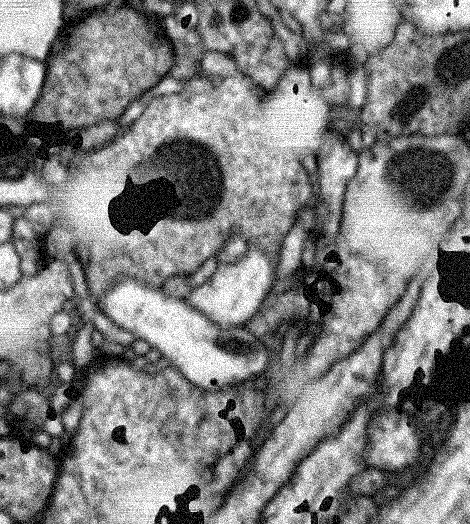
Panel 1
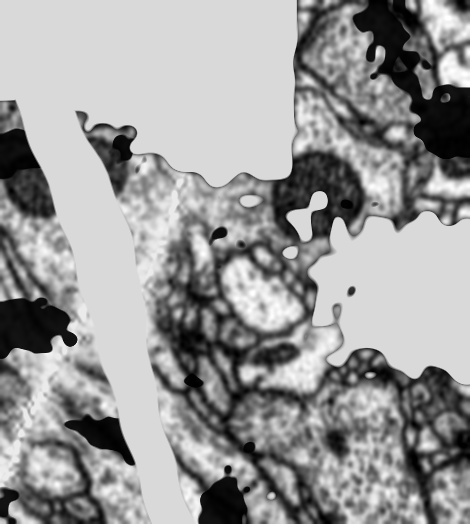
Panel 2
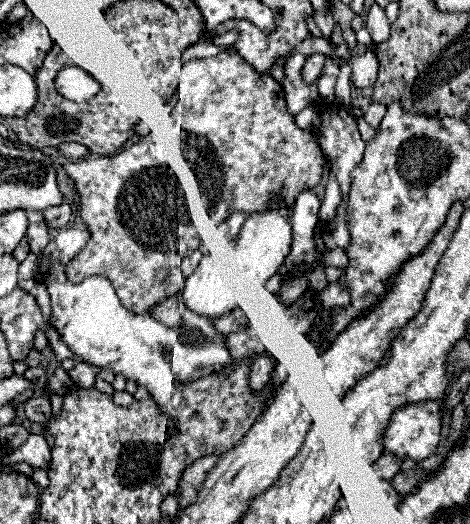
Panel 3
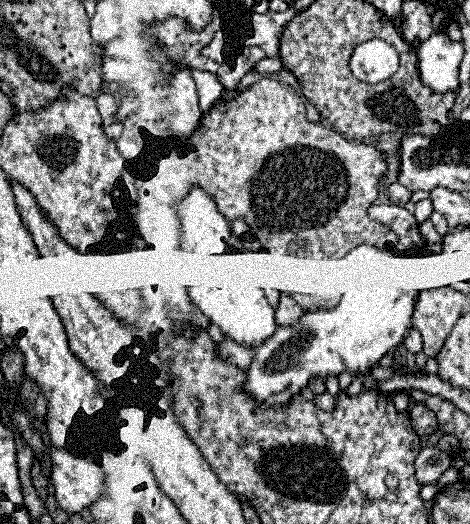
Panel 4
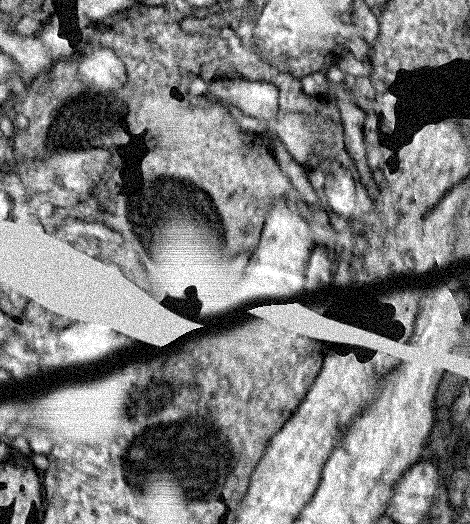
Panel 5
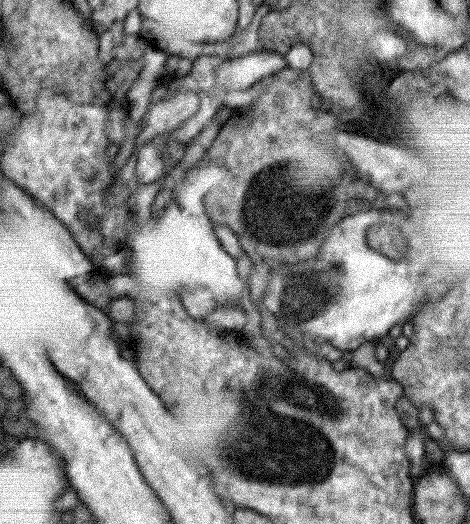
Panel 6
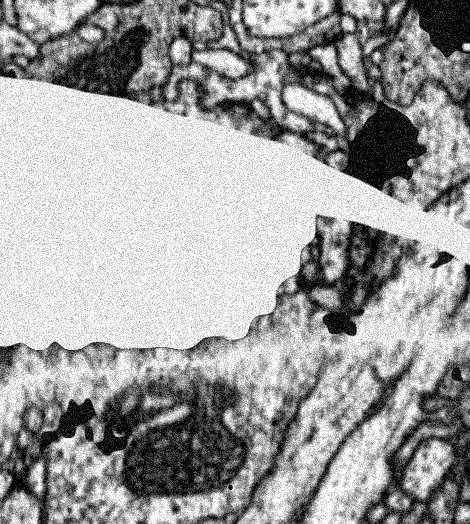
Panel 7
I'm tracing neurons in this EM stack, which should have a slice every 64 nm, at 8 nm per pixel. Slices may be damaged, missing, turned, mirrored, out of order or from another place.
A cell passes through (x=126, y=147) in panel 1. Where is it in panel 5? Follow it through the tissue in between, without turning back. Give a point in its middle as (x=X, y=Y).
(x=179, y=214)

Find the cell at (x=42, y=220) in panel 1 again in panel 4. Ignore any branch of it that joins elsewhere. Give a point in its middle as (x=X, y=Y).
(x=399, y=195)

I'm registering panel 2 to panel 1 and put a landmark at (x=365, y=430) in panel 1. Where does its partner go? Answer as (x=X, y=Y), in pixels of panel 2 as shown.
(x=88, y=455)

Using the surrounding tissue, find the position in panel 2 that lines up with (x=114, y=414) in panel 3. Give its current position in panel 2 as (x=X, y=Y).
(x=353, y=393)

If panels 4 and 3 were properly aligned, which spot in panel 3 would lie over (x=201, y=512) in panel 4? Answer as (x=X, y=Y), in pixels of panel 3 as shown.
(x=258, y=477)

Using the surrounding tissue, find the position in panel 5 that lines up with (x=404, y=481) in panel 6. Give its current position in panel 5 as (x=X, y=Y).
(x=51, y=475)

